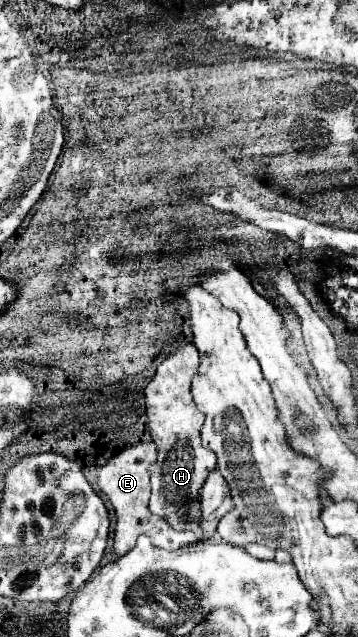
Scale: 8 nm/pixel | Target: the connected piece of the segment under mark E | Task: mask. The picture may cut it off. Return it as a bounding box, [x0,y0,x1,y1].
[98,443,196,557]

